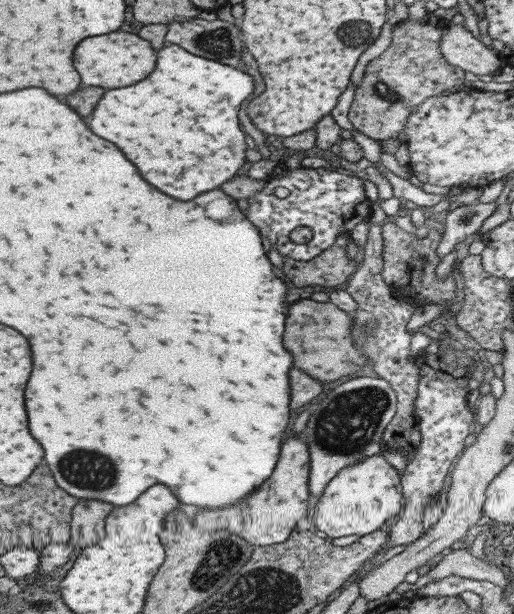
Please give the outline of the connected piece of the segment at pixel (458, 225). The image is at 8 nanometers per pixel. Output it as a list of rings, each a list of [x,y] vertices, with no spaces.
[[[495,202],[489,204],[472,203],[455,208],[447,213],[444,219],[444,233],[439,244],[435,248],[435,254],[439,259],[449,253],[456,242],[461,242],[466,237],[478,232],[485,218],[489,218],[495,211]]]

